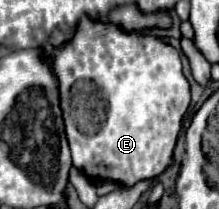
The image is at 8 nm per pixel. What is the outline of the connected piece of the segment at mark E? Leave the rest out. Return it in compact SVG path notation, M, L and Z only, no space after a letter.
M82 18L68 42L50 48L50 52L40 52L40 56L50 62L50 68L58 78L60 106L72 164L84 172L90 182L100 184L104 180L114 180L132 186L138 180L160 176L172 164L172 150L182 126L182 116L190 104L190 88L182 74L180 52L174 46L146 34L144 30L126 32L112 22Z

